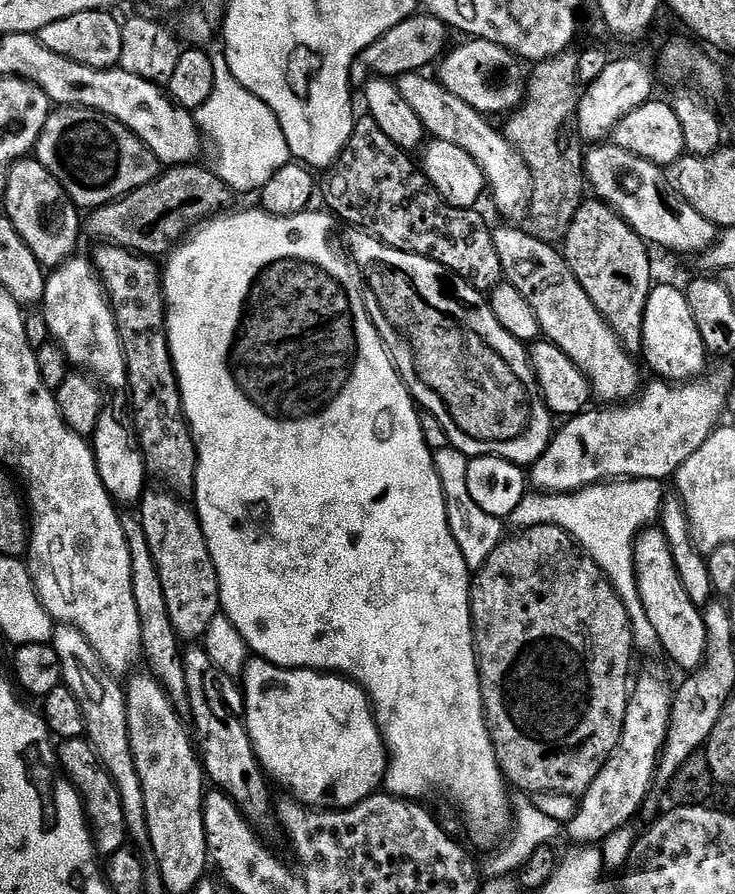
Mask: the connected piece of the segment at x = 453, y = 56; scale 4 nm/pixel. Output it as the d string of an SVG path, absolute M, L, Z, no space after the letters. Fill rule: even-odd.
M468 38L463 42L465 44L458 45L448 57L445 55L439 61L438 79L444 88L450 90L450 94L462 98L466 106L485 114L508 114L519 108L528 90L529 77L526 75L526 68L524 72L525 61L503 44L475 38Z

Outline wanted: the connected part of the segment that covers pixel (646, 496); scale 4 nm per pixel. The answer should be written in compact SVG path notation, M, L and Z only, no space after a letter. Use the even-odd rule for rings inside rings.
M658 480L653 484L636 484L636 492L600 492L600 483L588 487L588 530L591 538L582 547L587 556L608 576L618 598L622 598L626 614L630 614L632 638L637 649L660 648L658 634L654 626L650 626L650 617L642 602L642 590L638 588L634 554L640 533L657 523L666 495L664 487Z

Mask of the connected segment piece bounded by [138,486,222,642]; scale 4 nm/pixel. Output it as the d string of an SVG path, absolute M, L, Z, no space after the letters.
M145 487L138 501L138 515L142 530L146 530L146 542L150 542L150 554L154 554L162 578L170 622L181 641L196 642L204 637L206 630L210 630L210 622L222 612L218 574L195 507L191 503L183 504L180 501L183 499L171 487L159 487Z

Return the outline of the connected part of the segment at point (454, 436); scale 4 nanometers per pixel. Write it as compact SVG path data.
M356 230L353 233L352 252L350 251L350 256L356 267L360 269L361 277L366 281L367 291L371 295L372 292L376 295L376 300L380 303L380 308L384 311L385 318L412 343L412 348L416 351L416 376L424 383L416 385L413 383L410 388L417 405L425 413L427 413L426 411L432 412L433 418L440 423L441 430L448 435L447 443L451 447L459 450L463 456L469 458L474 456L502 456L505 460L521 466L530 466L533 464L546 451L549 442L553 438L554 428L552 429L552 420L554 421L554 413L548 407L548 401L545 400L544 393L540 389L540 379L535 374L529 349L525 347L518 337L504 328L502 322L497 318L492 309L489 297L485 293L479 292L468 281L463 280L457 272L452 272L436 260L431 260L429 256L419 256L413 252L403 252L397 248L391 248L383 240L364 230Z

